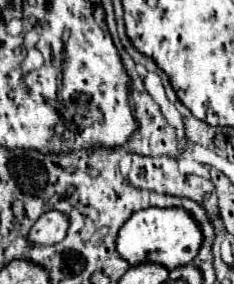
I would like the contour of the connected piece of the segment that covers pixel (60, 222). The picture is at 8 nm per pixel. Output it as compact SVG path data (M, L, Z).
M47 210L33 224L33 228L29 232L29 240L33 244L41 244L41 246L57 244L67 236L67 230L69 230L69 218L59 210Z

